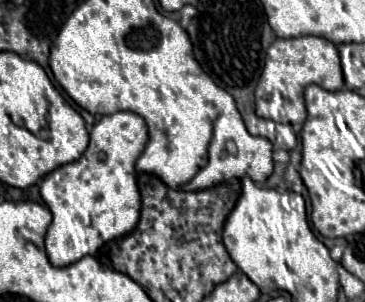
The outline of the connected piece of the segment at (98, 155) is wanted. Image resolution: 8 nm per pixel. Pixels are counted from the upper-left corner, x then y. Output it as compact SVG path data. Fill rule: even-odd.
M118 111L104 115L90 133L90 145L76 163L66 163L50 171L40 183L40 195L52 211L52 225L46 233L46 253L54 267L66 267L80 261L84 255L94 255L104 243L122 237L134 229L140 217L140 193L136 185L134 163L144 151L148 141L148 129L140 115L132 111Z

